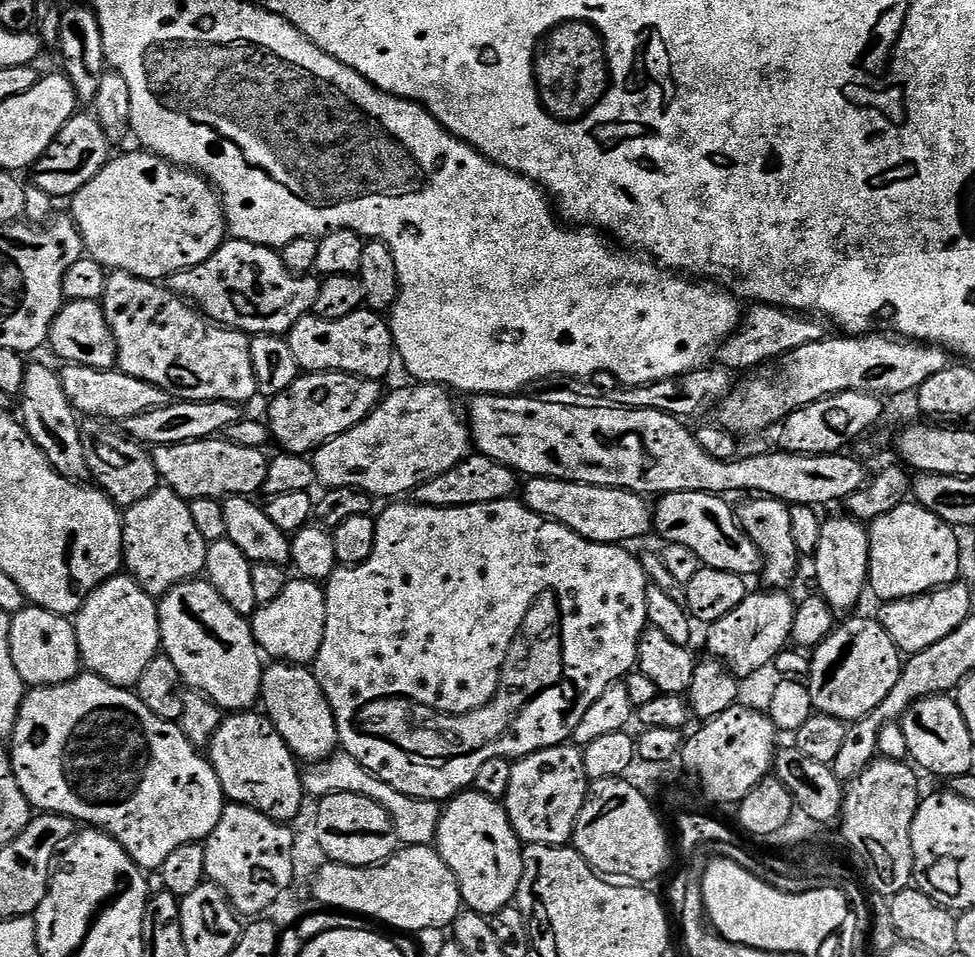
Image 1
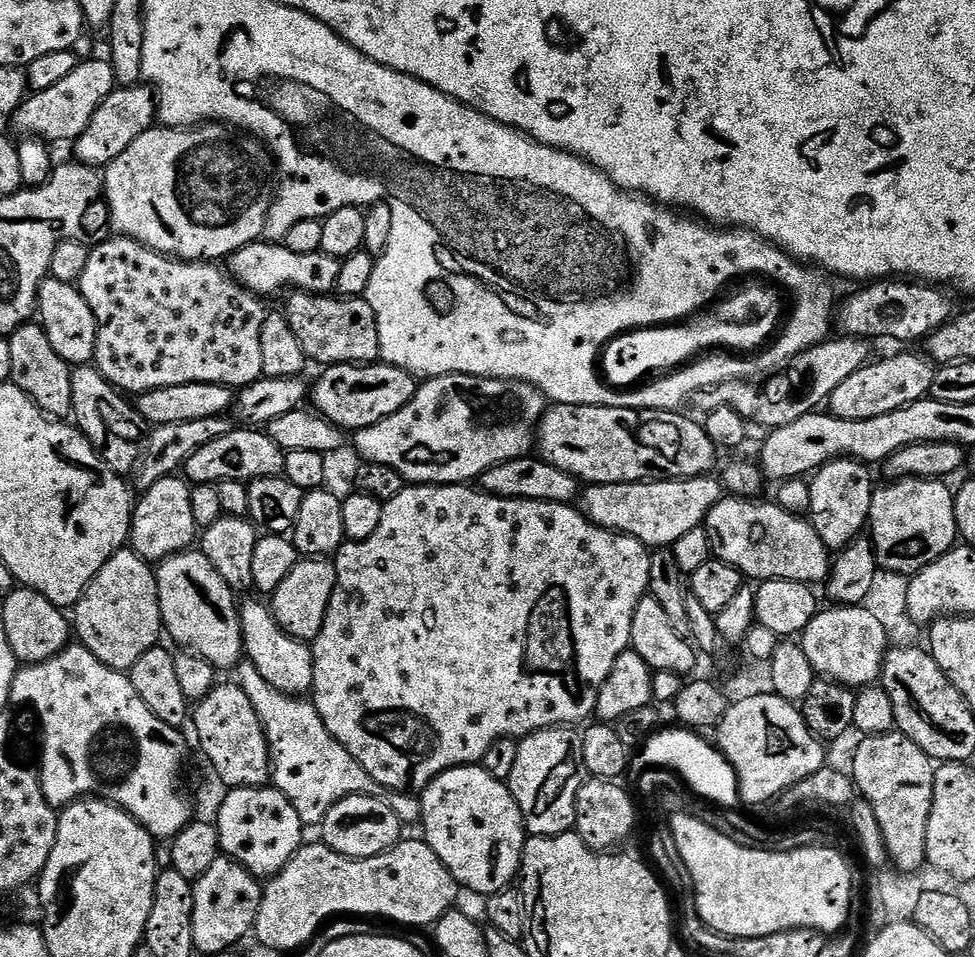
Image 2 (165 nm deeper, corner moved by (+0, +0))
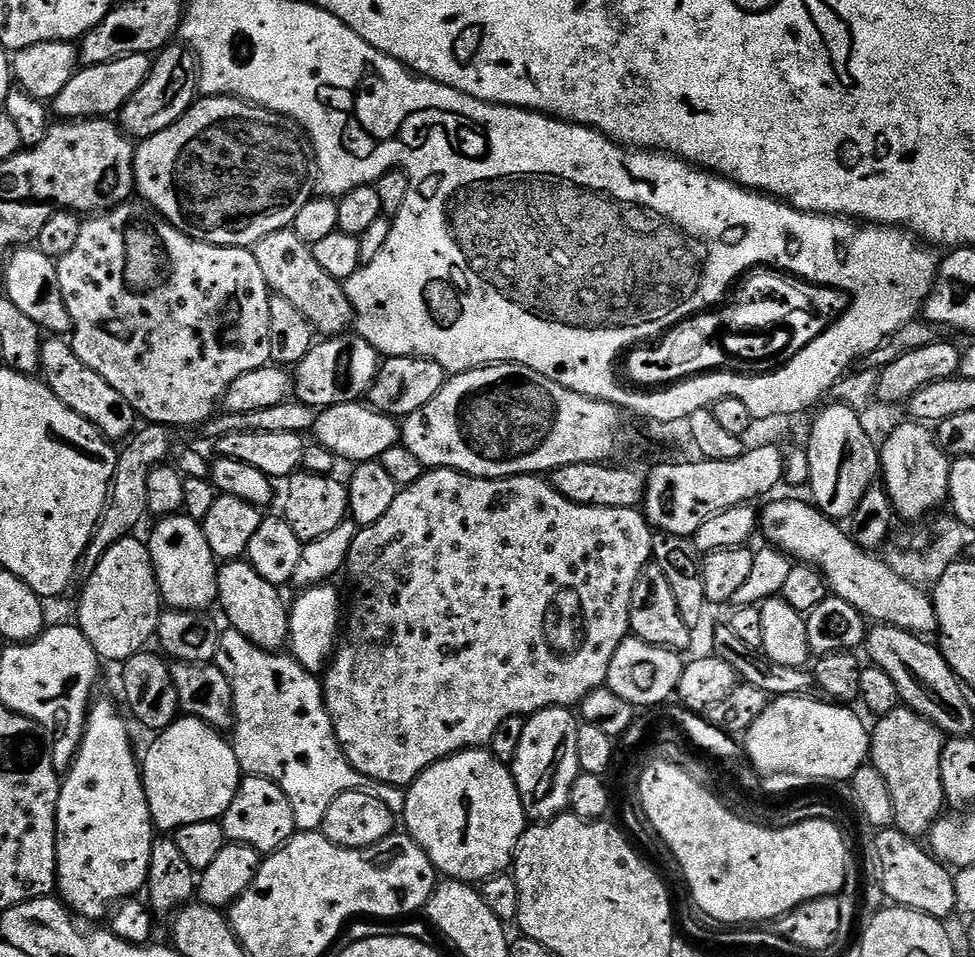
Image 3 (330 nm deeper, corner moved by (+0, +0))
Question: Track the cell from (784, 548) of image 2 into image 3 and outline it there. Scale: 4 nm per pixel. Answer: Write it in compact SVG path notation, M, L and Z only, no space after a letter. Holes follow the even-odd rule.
M776 500L758 516L758 528L769 545L801 564L811 564L822 575L827 591L842 602L850 602L865 621L892 624L907 632L936 632L936 611L931 595L925 589L899 577L884 558L859 548L837 521L827 517L811 503L800 500Z

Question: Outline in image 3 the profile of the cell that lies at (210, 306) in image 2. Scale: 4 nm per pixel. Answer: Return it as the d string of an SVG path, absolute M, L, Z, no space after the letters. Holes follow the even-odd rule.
M129 199L115 208L107 209L103 214L85 219L78 230L78 240L68 254L56 261L56 269L58 290L62 290L62 302L66 304L72 319L70 343L74 354L78 354L78 358L82 358L82 362L86 362L94 374L102 374L102 378L106 378L106 382L110 382L110 386L114 386L114 390L118 390L118 394L130 402L137 417L148 424L163 424L172 430L188 428L191 424L203 425L212 419L234 378L242 378L242 374L250 374L250 370L258 370L271 361L270 293L266 278L262 278L262 269L258 267L258 258L254 258L254 254L247 248L223 248L190 238L139 199Z

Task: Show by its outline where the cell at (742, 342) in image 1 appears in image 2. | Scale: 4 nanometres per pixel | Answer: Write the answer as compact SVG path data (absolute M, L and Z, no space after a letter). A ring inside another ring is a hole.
M885 278L869 283L861 292L843 297L838 308L838 328L845 336L858 336L861 340L879 341L879 336L893 336L896 340L927 341L930 333L948 323L954 315L952 300L943 287L933 286L927 282L913 282L908 278Z

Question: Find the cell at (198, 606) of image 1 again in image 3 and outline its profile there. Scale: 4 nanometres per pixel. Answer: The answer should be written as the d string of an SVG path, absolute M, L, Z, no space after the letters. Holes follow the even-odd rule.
M169 514L159 517L155 523L152 533L146 536L146 543L163 603L169 609L181 612L208 610L208 607L215 605L218 600L218 561L210 550L210 542L206 542L201 521L194 520L187 514Z

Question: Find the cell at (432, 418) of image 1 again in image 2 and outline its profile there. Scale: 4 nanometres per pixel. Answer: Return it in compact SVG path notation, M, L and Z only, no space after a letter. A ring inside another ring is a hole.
M433 376L419 385L414 398L398 414L382 418L374 426L355 433L356 452L361 461L398 470L409 485L468 484L502 462L522 458L533 451L546 398L540 389L521 380L499 380L485 376Z

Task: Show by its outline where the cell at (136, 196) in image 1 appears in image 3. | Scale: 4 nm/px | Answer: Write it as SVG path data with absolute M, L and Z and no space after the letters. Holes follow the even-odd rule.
M204 96L197 99L188 112L182 114L178 122L174 122L174 126L154 134L148 140L139 141L134 152L132 169L136 172L135 191L143 203L149 204L155 212L169 220L182 234L207 244L217 244L223 248L251 249L252 245L266 238L266 234L274 234L283 228L291 228L294 218L298 218L298 210L302 210L302 206L306 206L306 202L313 195L314 153L304 129L299 128L296 122L288 116L271 112L248 100L239 100L237 96Z

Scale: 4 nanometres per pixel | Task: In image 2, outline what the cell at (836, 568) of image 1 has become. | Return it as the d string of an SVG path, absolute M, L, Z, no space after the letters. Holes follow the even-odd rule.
M841 458L825 464L811 477L810 522L818 538L822 538L829 550L839 550L851 544L869 523L874 483L872 484L872 476L867 471L871 472L861 461Z

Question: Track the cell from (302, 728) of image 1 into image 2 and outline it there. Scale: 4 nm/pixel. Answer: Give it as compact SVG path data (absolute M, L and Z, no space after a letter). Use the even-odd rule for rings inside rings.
M252 600L249 604L241 603L239 610L240 624L244 628L244 656L247 663L254 665L258 674L262 674L262 678L266 678L266 682L274 686L274 690L299 697L311 693L314 682L311 647L303 640L287 636L272 617L272 609L267 603L259 604Z

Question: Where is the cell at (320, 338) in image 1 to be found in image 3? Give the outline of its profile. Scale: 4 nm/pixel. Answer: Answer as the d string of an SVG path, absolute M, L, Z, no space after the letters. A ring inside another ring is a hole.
M291 228L266 234L266 238L252 245L250 250L254 258L258 258L258 267L262 269L262 278L266 278L269 293L290 301L317 333L324 332L320 334L331 338L347 333L353 327L352 303L344 292L344 284L318 266L318 258L314 258L310 245L302 242Z

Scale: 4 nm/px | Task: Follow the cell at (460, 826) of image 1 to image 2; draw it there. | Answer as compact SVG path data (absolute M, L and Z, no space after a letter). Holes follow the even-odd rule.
M483 766L447 768L429 782L419 801L419 823L424 824L422 839L430 846L430 850L434 850L434 854L438 854L461 889L469 888L477 892L480 898L487 898L509 887L517 879L520 858L524 855L526 829L518 802L512 797L512 791L505 781L494 778Z

